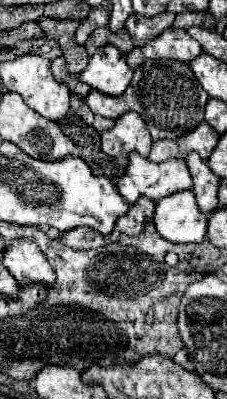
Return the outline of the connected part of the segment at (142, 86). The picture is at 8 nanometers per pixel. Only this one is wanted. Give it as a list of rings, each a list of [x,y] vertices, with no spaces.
[[[144,62],[134,70],[134,78],[124,94],[112,98],[100,94],[98,90],[90,90],[86,96],[90,110],[104,118],[116,120],[128,110],[138,112],[148,124],[152,140],[176,140],[182,134],[194,130],[204,120],[206,102],[208,94],[204,94],[204,88],[200,82],[196,82],[196,76],[192,76],[192,70],[186,62]]]

